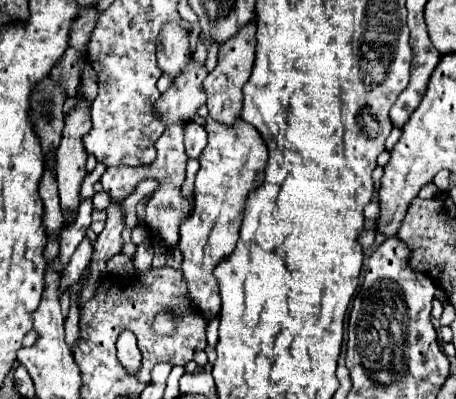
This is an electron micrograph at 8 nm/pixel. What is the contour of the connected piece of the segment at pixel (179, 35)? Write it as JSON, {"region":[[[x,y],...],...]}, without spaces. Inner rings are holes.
{"region":[[[168,22],[158,36],[158,66],[170,76],[178,76],[180,70],[190,62],[188,50],[188,30],[178,22]]]}

